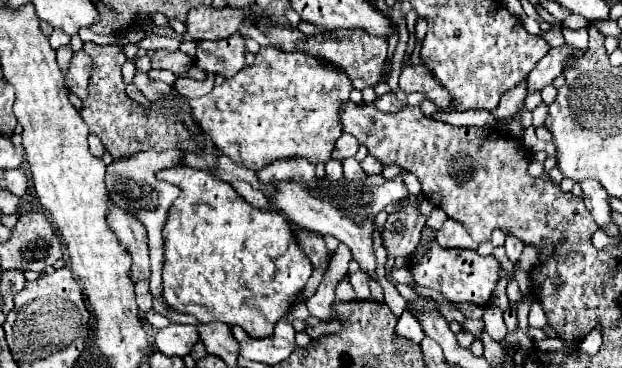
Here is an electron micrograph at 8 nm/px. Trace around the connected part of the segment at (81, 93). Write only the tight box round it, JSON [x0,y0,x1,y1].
[64,50,92,100]

